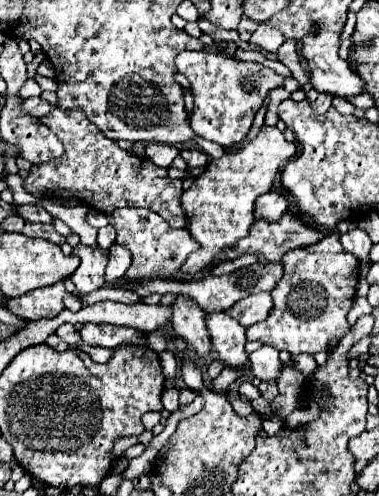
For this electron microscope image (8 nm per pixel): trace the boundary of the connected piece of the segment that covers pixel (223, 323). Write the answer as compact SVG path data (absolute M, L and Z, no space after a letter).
M226 312L206 314L206 328L212 338L220 360L232 368L246 368L248 354L244 352L246 328L240 326L234 318L228 318Z

